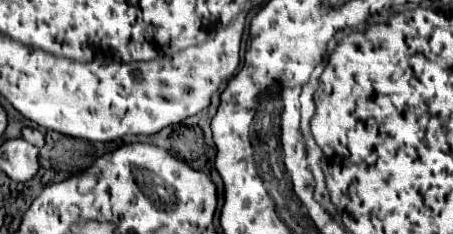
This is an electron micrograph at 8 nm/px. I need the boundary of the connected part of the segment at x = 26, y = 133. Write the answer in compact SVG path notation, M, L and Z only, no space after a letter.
M23 127L23 133L21 133L21 137L23 137L25 141L29 141L31 145L35 145L35 147L43 147L43 145L45 145L45 139L43 139L43 135L41 135L37 129Z

